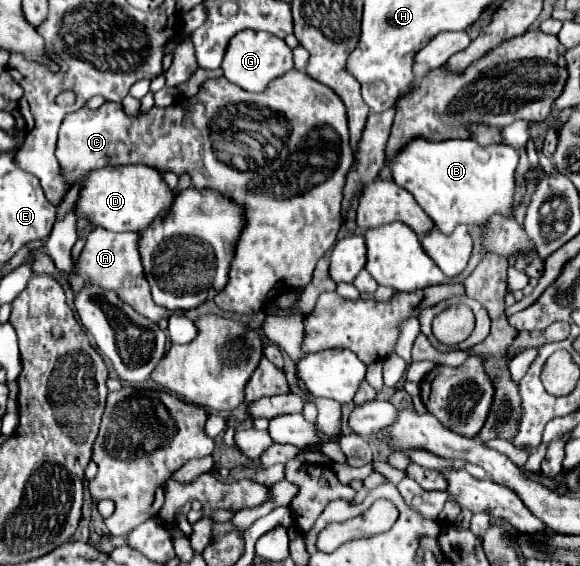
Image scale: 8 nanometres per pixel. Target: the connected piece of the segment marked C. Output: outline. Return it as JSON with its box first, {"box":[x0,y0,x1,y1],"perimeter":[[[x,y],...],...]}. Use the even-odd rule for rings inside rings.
{"box":[57,69,353,314],"perimeter":[[[293,69],[285,77],[273,81],[273,89],[269,89],[269,93],[247,93],[243,89],[237,89],[237,85],[225,81],[225,77],[209,79],[203,83],[201,91],[195,97],[181,97],[163,109],[153,107],[149,113],[141,113],[137,123],[135,119],[125,117],[121,103],[105,103],[97,111],[83,107],[77,113],[65,117],[61,123],[57,159],[61,165],[65,165],[65,169],[73,169],[69,185],[93,169],[140,163],[151,165],[160,173],[183,175],[189,171],[197,189],[211,187],[233,197],[233,201],[241,201],[241,205],[245,205],[245,217],[249,217],[249,225],[245,225],[245,233],[241,233],[241,241],[237,241],[237,255],[229,271],[229,285],[217,293],[215,303],[223,311],[253,314],[279,297],[281,287],[305,287],[311,281],[317,261],[333,247],[339,227],[343,225],[341,201],[345,179],[353,163],[353,151],[349,145],[347,113],[343,101],[323,83]],[[243,131],[257,131],[257,135],[261,135],[261,131],[271,131],[271,135],[265,133],[267,141],[261,141],[263,145],[255,149],[255,143],[249,143],[255,135],[235,135]],[[221,139],[225,139],[223,145],[227,145],[225,157],[215,147],[215,143]],[[241,159],[247,165],[235,167],[233,163],[239,163]]]}

